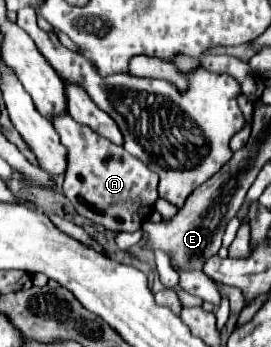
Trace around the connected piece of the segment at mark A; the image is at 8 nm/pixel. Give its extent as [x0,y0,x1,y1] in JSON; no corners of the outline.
[54,113,158,231]

